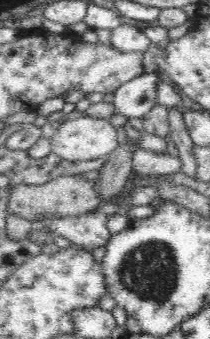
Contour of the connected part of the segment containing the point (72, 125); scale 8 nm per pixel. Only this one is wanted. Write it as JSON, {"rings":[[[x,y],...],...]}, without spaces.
{"rings":[[[84,115],[61,123],[60,128],[51,136],[51,151],[67,161],[93,161],[107,156],[118,145],[119,130],[107,119],[97,119]]]}

